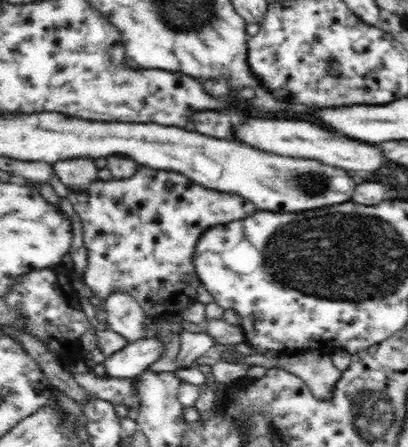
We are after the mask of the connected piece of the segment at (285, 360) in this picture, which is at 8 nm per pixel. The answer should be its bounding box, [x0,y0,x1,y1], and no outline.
[240,351,341,400]

